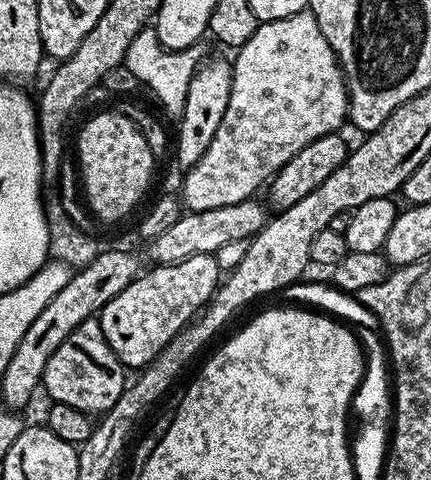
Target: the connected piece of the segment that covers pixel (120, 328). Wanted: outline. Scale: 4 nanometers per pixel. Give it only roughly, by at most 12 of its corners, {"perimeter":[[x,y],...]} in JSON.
{"perimeter":[[211,253],[156,265],[98,320],[129,370],[143,370],[212,299]]}

